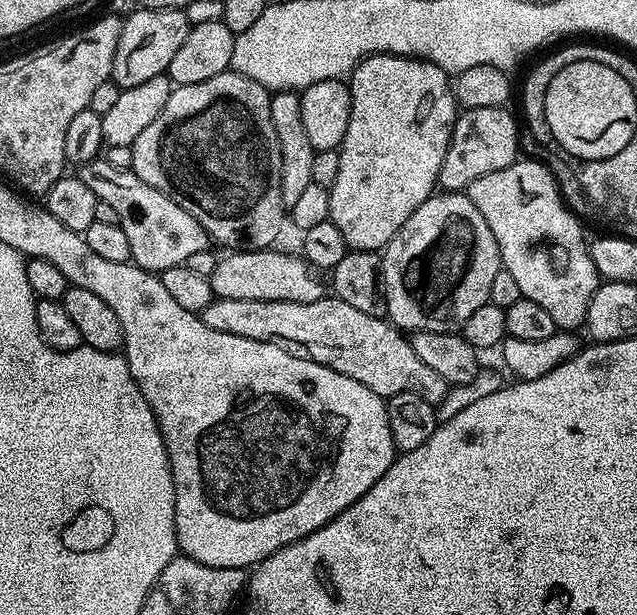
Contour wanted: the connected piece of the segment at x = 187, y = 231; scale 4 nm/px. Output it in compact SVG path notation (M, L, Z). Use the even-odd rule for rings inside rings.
M99 157L90 163L81 164L76 177L84 181L92 193L96 193L98 202L110 206L116 213L118 225L128 237L130 258L137 267L161 273L164 269L183 266L188 257L195 253L211 250L212 240L200 221L196 221L192 213L180 209L172 197L160 193L160 189L152 189L152 185L148 185L148 181L141 179L132 169L117 167L105 157Z

